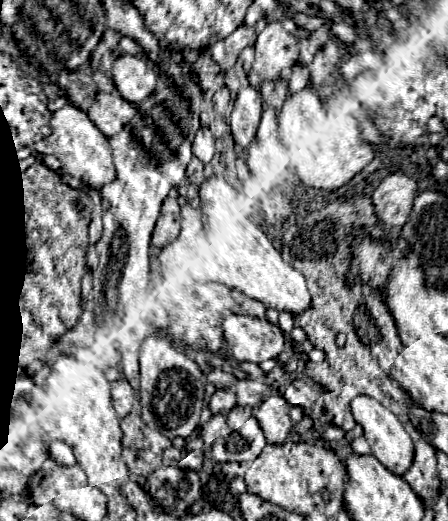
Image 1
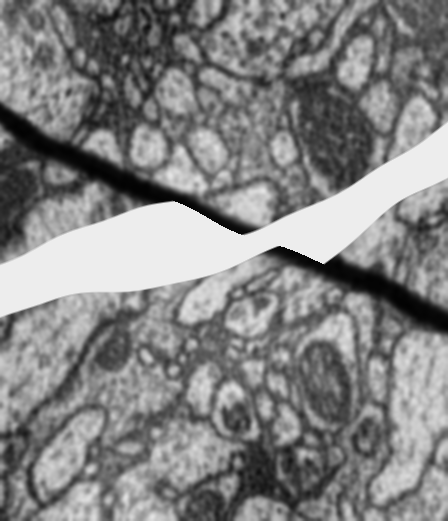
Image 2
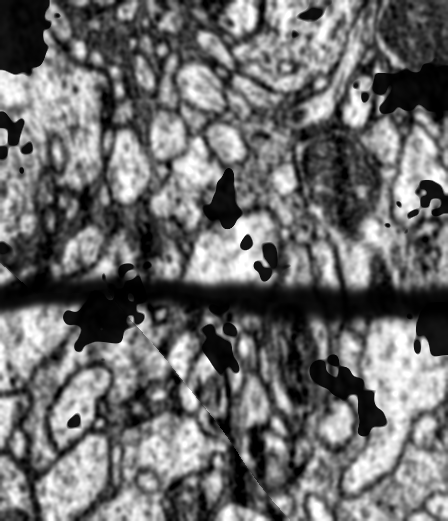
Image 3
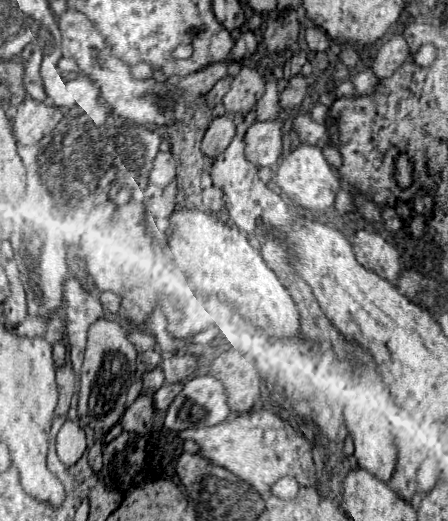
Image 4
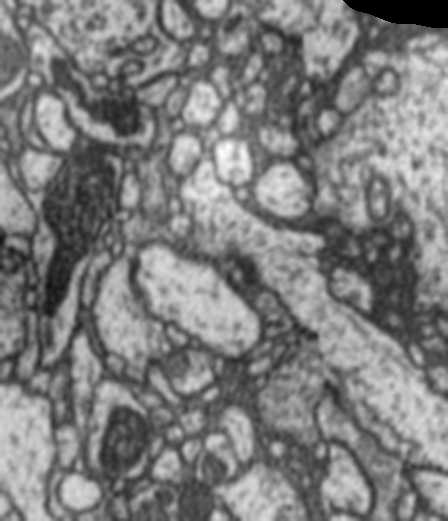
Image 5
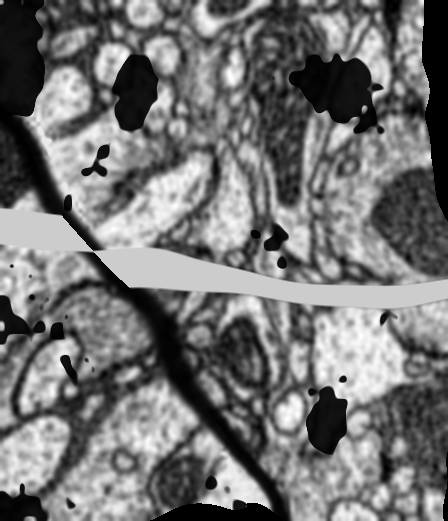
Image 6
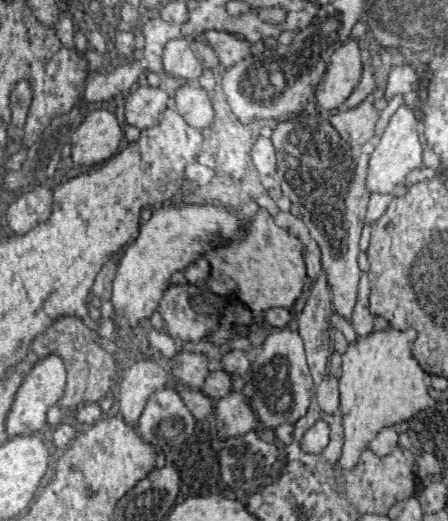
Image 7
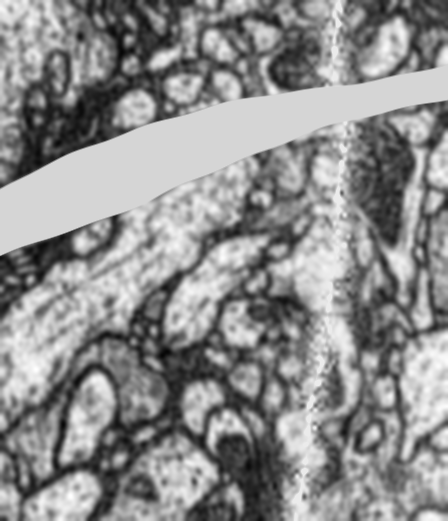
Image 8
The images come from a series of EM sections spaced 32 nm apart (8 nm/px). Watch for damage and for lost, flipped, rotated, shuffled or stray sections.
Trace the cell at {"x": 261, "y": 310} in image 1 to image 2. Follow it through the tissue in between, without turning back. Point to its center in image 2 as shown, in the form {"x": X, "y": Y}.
{"x": 257, "y": 285}

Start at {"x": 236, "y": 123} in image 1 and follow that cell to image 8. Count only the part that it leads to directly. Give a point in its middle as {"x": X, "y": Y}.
{"x": 228, "y": 87}

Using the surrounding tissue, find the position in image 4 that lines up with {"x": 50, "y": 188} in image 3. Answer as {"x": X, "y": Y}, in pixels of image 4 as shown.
{"x": 417, "y": 200}

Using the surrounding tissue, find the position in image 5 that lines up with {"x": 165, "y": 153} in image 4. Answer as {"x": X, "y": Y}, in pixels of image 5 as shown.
{"x": 131, "y": 173}

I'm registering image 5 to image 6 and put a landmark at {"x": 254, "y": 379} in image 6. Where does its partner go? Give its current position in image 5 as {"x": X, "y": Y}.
{"x": 119, "y": 460}

